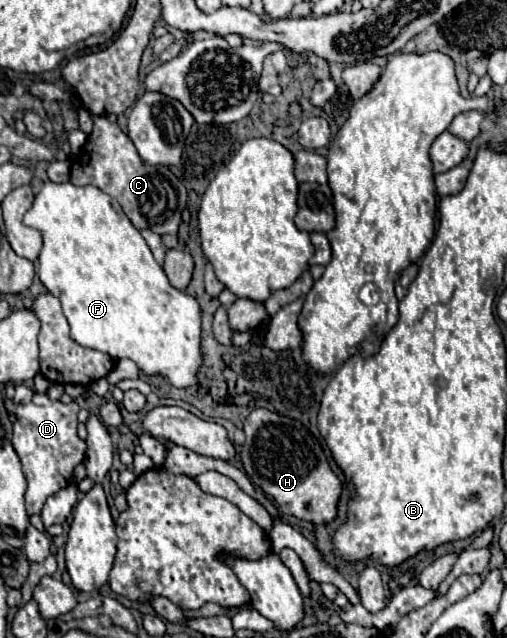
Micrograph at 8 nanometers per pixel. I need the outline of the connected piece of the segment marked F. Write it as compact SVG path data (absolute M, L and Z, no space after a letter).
M45 182L41 186L41 190L35 194L35 200L33 200L33 206L25 212L25 218L23 218L23 224L25 226L31 226L31 228L37 228L43 236L43 248L39 252L39 278L41 282L45 284L45 288L57 296L61 300L61 306L63 306L63 312L65 312L65 318L69 320L69 326L71 326L71 338L85 346L85 348L93 348L93 350L99 350L99 352L105 352L109 354L113 360L121 360L121 358L129 358L133 362L137 362L137 366L141 368L141 372L145 374L159 374L159 376L165 376L173 386L177 388L187 388L191 384L195 384L195 378L197 378L197 372L199 372L199 366L201 366L201 308L197 304L197 300L177 288L173 288L163 272L163 268L155 262L149 246L145 244L141 232L129 222L129 218L125 216L125 212L121 210L121 206L109 196L105 194L103 190L95 188L95 186L75 186L71 182L63 182L63 184L55 184L55 182Z

